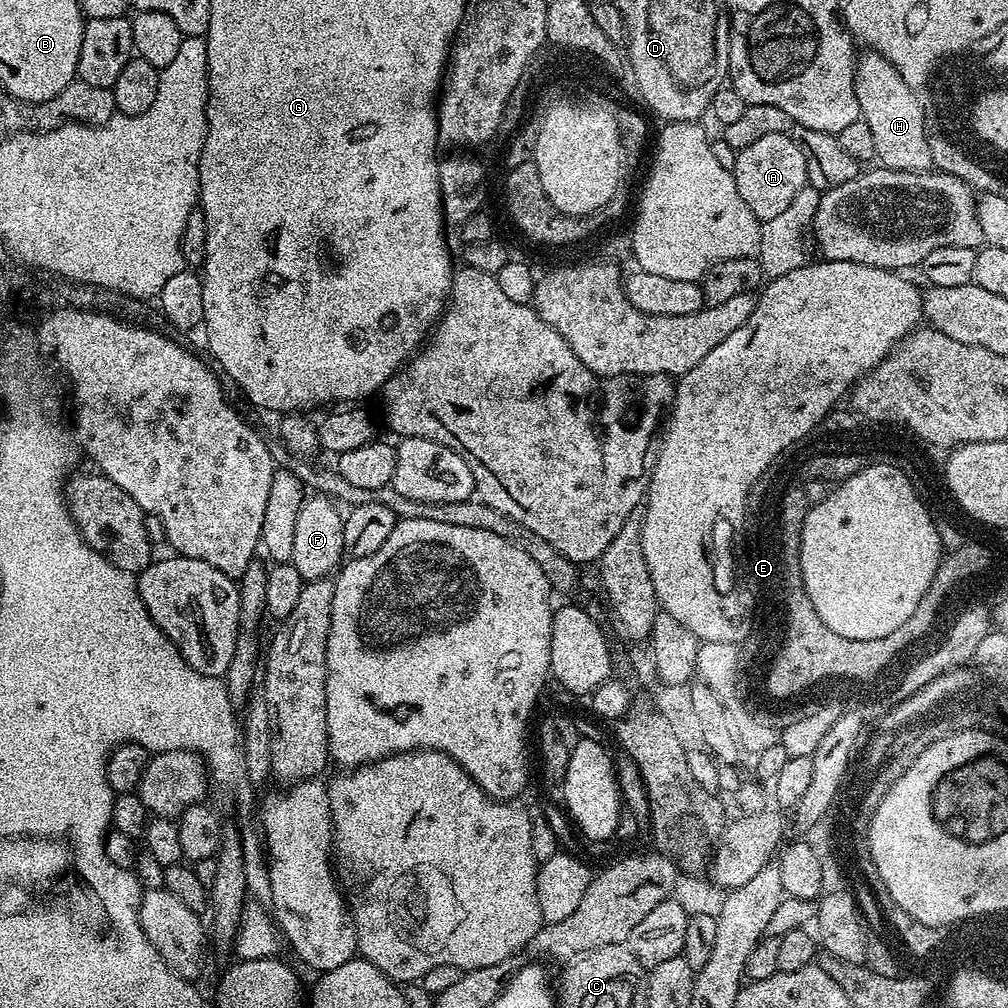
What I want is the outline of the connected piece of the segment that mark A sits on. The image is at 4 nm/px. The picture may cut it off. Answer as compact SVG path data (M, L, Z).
M766 134L766 138L758 138L758 142L739 149L731 173L738 186L738 194L742 194L742 202L750 206L750 214L754 214L761 222L777 217L797 197L800 190L809 187L806 158L802 158L802 150L798 150L795 140L788 134Z

